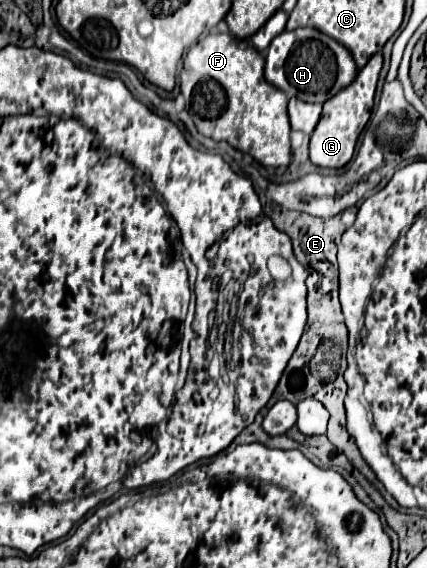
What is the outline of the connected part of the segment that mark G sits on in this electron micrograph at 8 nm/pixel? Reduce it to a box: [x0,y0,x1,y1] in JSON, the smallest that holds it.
[309,53,383,167]

